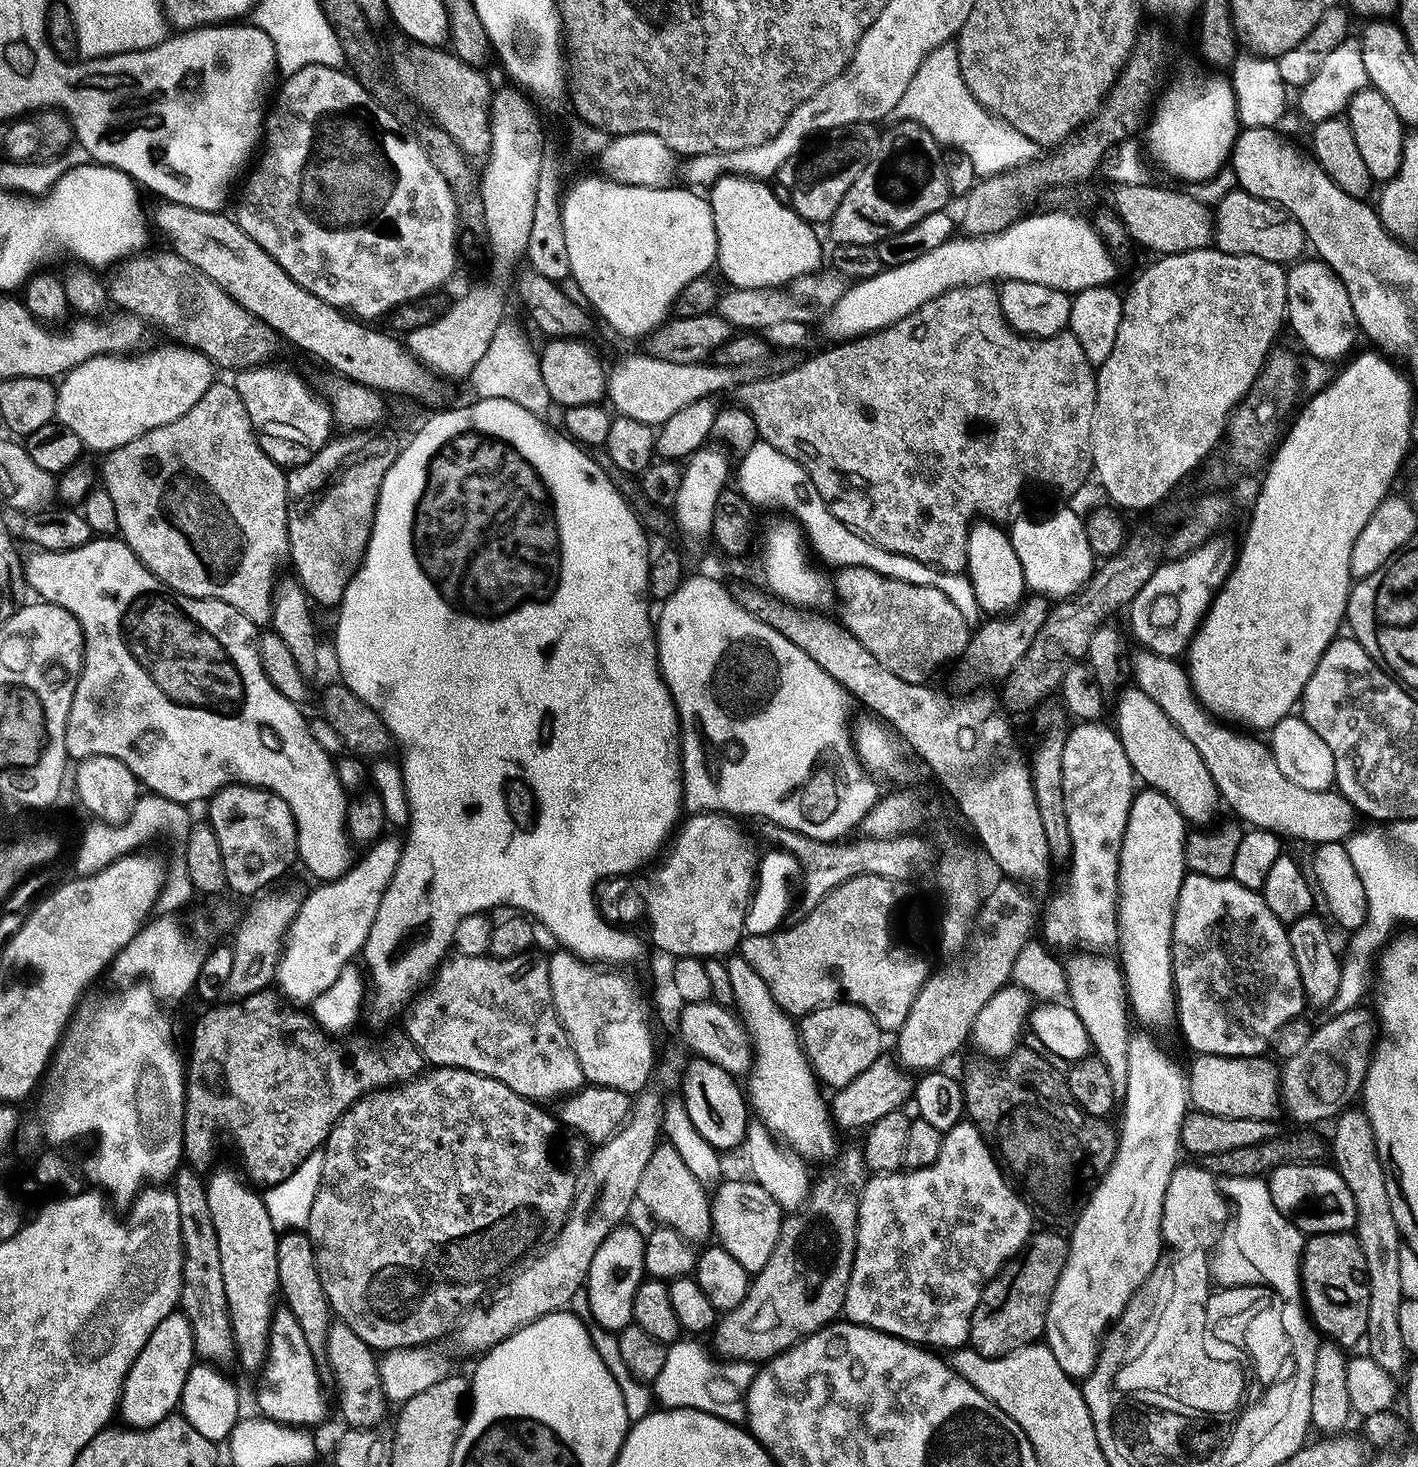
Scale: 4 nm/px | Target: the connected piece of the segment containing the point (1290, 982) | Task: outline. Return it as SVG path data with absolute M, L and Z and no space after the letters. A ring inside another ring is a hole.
M1195 874L1185 875L1182 890L1178 894L1178 902L1174 910L1174 930L1172 931L1172 982L1176 986L1176 1020L1180 1024L1180 1032L1184 1040L1193 1048L1193 1053L1201 1056L1263 1056L1269 1050L1268 1043L1275 1041L1279 1033L1292 1019L1299 1017L1306 1008L1302 978L1298 974L1298 962L1294 962L1294 954L1290 950L1290 938L1284 921L1280 920L1266 906L1260 892L1250 890L1231 878L1219 880Z

